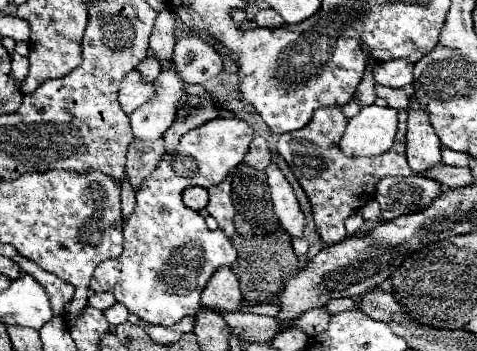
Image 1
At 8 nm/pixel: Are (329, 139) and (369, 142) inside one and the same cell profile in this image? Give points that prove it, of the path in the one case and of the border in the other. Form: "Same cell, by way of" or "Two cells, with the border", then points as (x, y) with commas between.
Two cells, with the border (348, 119), (347, 127), (345, 128), (343, 136), (341, 136), (341, 140), (339, 140), (339, 148), (345, 156), (360, 157), (363, 159)

